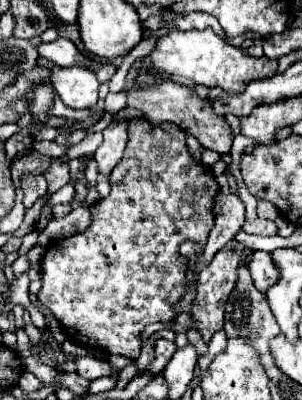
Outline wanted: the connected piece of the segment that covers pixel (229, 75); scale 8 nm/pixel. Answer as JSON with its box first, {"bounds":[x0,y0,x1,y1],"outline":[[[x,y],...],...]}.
{"bounds":[151,28,277,92],"outline":[[[211,28],[205,30],[173,30],[161,38],[161,44],[151,54],[153,66],[165,76],[183,76],[189,78],[195,84],[203,84],[207,88],[223,88],[227,92],[243,92],[249,82],[253,80],[265,80],[271,78],[277,72],[277,60],[267,60],[267,56],[257,60],[251,58],[247,52],[227,44],[223,38],[219,38]]]}

